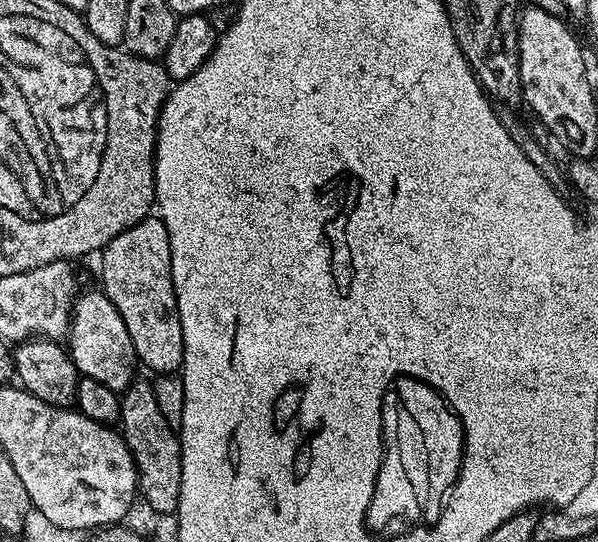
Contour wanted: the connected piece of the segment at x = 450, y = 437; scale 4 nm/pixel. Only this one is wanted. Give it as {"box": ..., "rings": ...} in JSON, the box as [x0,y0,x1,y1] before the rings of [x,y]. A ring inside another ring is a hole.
{"box":[388,377,464,524],"rings":[[[397,377],[388,387],[392,398],[404,406],[404,414],[412,418],[412,426],[420,430],[420,446],[424,446],[424,478],[430,482],[430,502],[428,510],[421,513],[421,519],[428,524],[440,519],[441,508],[456,477],[460,475],[460,465],[464,455],[464,429],[452,407],[432,386],[420,382],[417,378]]]}

